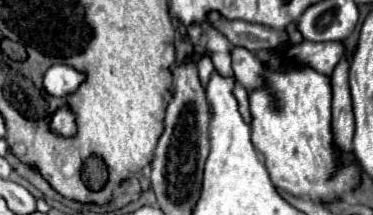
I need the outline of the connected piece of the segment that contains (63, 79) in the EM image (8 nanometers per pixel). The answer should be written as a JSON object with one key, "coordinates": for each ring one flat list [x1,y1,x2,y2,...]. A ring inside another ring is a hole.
{"coordinates":[[51,65,43,77,43,89,51,97,69,97,73,95,87,79,85,71,79,71,71,65]]}

